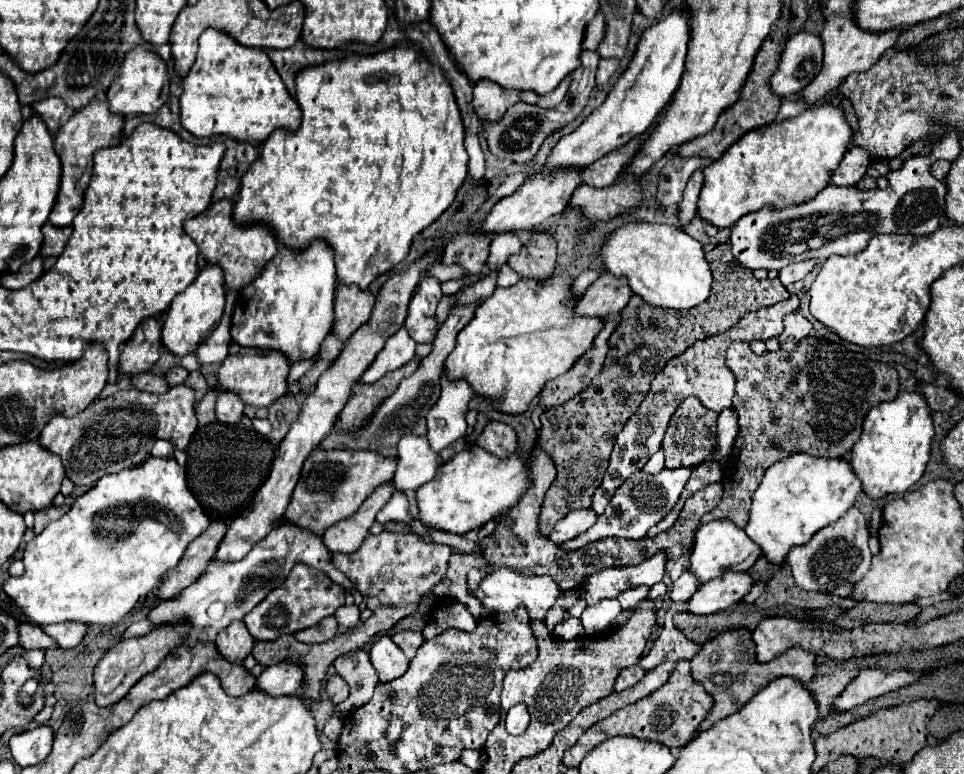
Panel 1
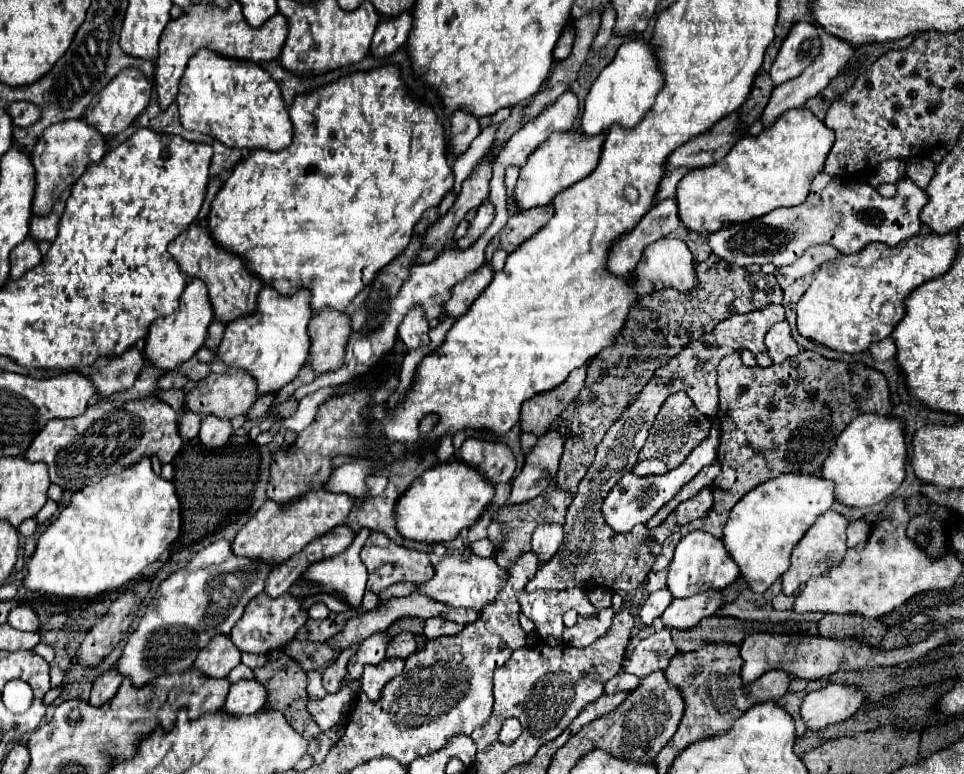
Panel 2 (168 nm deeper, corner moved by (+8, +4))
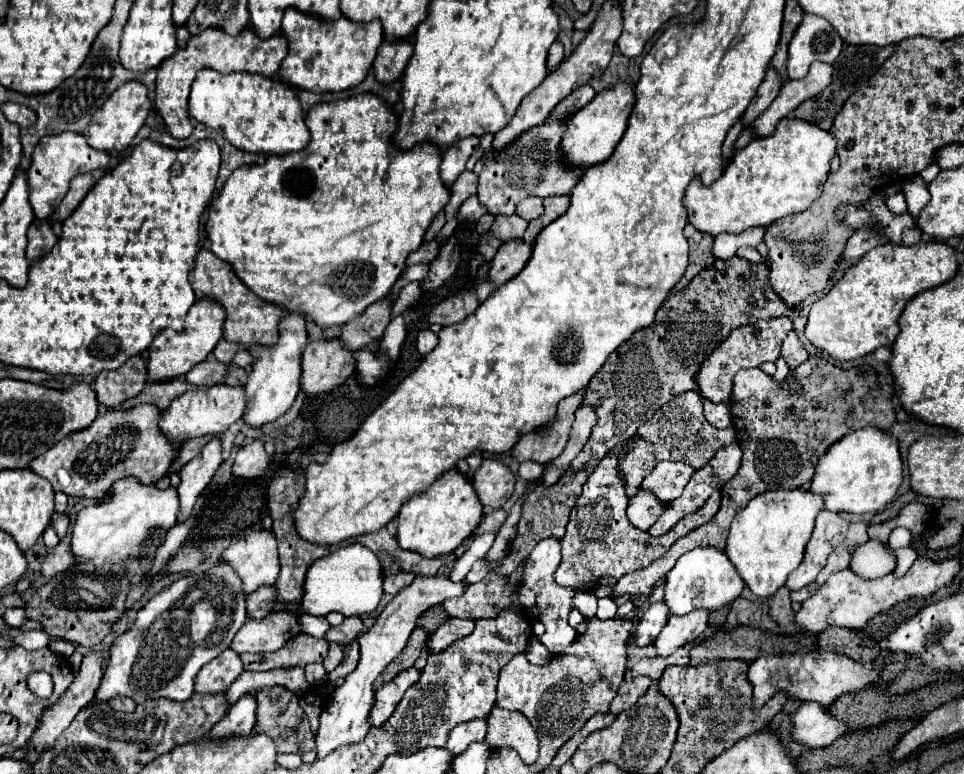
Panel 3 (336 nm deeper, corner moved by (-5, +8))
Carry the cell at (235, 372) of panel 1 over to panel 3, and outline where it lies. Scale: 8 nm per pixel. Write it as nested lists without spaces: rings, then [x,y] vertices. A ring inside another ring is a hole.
[[[213,384],[207,390],[189,390],[173,400],[169,410],[161,416],[161,430],[169,440],[185,442],[197,436],[215,436],[225,432],[233,422],[237,422],[247,406],[247,396],[243,386],[229,386],[229,384]]]

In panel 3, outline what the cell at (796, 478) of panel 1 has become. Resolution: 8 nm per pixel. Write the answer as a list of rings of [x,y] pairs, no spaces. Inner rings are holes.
[[[791,488],[755,496],[733,518],[725,552],[755,596],[773,596],[787,582],[789,574],[799,568],[805,546],[815,528],[815,518],[823,508],[825,496],[803,488]]]

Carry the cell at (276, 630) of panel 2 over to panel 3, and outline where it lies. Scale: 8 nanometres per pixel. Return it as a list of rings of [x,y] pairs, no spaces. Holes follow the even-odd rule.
[[[269,612],[261,620],[249,618],[235,634],[231,648],[235,652],[275,652],[301,632],[299,616],[293,612]]]

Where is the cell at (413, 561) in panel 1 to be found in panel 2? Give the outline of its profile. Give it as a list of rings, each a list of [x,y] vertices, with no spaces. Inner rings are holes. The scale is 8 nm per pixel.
[[[372,532],[370,538],[366,540],[366,546],[360,552],[362,562],[368,568],[368,590],[378,594],[384,588],[388,588],[390,584],[396,582],[414,582],[414,584],[422,584],[426,580],[432,578],[432,564],[428,560],[428,554],[418,552],[418,550],[408,550],[408,548],[400,548],[394,542],[390,542],[384,534],[380,532]]]

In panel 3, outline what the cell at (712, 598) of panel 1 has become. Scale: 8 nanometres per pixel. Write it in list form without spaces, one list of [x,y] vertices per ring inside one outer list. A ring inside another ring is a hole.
[[[705,608],[693,610],[685,616],[677,616],[677,614],[669,616],[665,628],[661,630],[661,634],[655,640],[657,654],[669,656],[675,652],[675,648],[695,642],[699,638],[699,634],[707,628],[707,620],[709,620],[709,610],[705,610]]]

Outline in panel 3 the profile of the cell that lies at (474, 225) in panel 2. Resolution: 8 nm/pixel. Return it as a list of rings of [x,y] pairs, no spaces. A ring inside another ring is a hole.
[[[545,120],[545,124],[531,128],[529,132],[525,132],[525,136],[521,136],[521,140],[517,144],[509,146],[509,152],[503,154],[495,154],[489,152],[487,154],[487,162],[483,172],[479,174],[479,202],[487,208],[489,214],[493,216],[511,216],[515,214],[515,204],[527,196],[539,196],[539,198],[547,198],[547,196],[555,196],[555,194],[569,194],[573,188],[573,182],[577,182],[577,178],[581,176],[581,172],[577,172],[577,176],[561,176],[561,172],[557,172],[557,144],[561,142],[561,136],[565,132],[565,122],[549,122]]]

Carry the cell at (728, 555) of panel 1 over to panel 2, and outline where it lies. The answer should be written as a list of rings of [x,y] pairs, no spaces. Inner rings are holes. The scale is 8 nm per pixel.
[[[696,530],[678,542],[674,558],[668,566],[666,588],[670,590],[672,598],[690,598],[706,590],[724,590],[738,578],[738,574],[738,566],[732,562],[732,558],[728,558],[722,540],[710,536],[708,532]]]

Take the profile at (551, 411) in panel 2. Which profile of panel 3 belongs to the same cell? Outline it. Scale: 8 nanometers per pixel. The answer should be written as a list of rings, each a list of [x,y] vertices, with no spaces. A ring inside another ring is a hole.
[[[579,390],[573,396],[561,400],[557,406],[555,420],[545,428],[537,428],[537,432],[523,434],[513,448],[513,456],[519,462],[537,460],[541,464],[557,458],[569,440],[573,416],[575,416],[575,410],[581,406],[583,396],[585,396],[585,390]]]

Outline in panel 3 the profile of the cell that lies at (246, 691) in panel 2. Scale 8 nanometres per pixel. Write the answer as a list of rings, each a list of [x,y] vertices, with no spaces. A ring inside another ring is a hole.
[[[243,694],[223,716],[219,724],[213,726],[209,738],[225,738],[225,736],[247,736],[253,732],[257,724],[257,698],[253,694]]]

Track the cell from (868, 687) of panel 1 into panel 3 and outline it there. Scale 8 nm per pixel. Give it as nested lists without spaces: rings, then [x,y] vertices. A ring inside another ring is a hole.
[[[817,702],[801,704],[799,710],[793,714],[793,722],[795,740],[807,744],[809,748],[829,746],[849,728],[845,720],[839,720],[837,716],[829,714],[829,710]]]

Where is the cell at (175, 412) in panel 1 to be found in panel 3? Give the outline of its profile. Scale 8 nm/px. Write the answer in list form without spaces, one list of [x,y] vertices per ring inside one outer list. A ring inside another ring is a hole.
[[[139,404],[129,410],[105,410],[91,426],[71,432],[45,454],[37,456],[29,468],[45,476],[51,486],[69,496],[87,496],[101,500],[111,484],[125,476],[137,476],[145,484],[163,478],[177,456],[177,446],[159,430],[161,410],[153,404]]]

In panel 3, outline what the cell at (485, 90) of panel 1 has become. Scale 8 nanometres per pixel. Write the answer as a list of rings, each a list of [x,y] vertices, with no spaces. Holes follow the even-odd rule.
[[[467,136],[461,138],[459,142],[451,144],[447,152],[443,152],[443,162],[441,162],[441,180],[445,180],[447,186],[451,186],[457,176],[465,170],[467,160],[479,150],[479,136]]]

